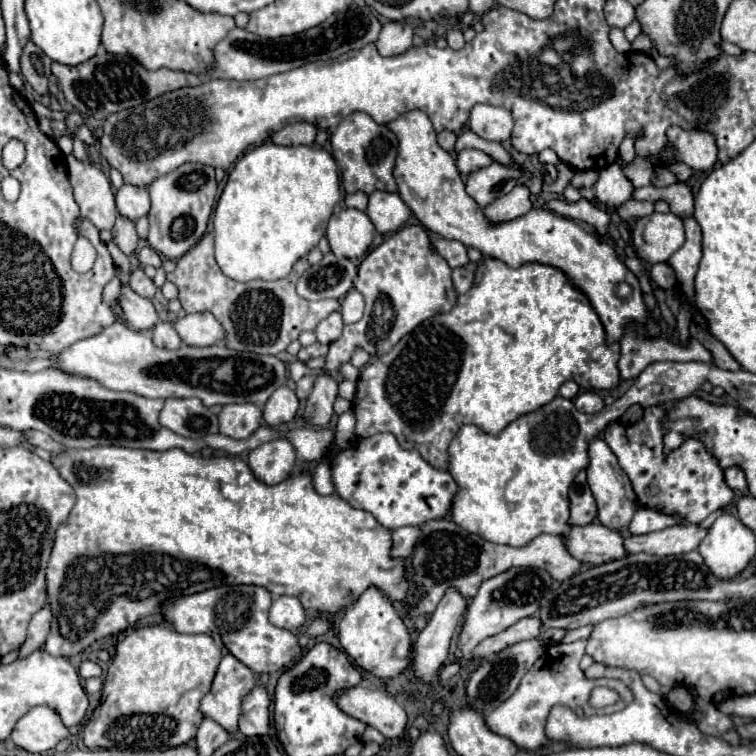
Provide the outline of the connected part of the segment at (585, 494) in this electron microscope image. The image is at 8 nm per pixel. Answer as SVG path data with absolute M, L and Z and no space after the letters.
M579 472L571 484L569 490L569 502L571 502L571 514L569 514L569 524L571 526L583 526L591 524L593 518L597 516L597 504L595 498L587 486L585 472Z

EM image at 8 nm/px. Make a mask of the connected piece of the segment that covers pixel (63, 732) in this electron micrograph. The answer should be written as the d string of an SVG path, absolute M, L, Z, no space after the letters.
M37 706L29 714L25 714L13 728L11 742L27 752L49 752L61 740L69 738L69 730L63 726L61 718L55 710L47 706Z

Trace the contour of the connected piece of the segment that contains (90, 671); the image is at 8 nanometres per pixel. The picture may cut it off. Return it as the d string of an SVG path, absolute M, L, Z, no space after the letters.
M83 660L81 662L81 668L79 668L79 676L81 678L91 678L91 676L101 676L101 668L99 668L99 664L97 662L93 662L93 660Z

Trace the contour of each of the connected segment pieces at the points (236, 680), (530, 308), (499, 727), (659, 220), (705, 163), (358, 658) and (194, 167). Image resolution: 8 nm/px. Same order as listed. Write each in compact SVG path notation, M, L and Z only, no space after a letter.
M225 654L213 678L211 690L201 702L201 712L217 720L229 734L237 732L237 720L241 716L241 698L255 686L251 668Z
M483 258L481 264L477 266L471 290L457 298L457 304L455 304L455 308L451 312L437 314L437 316L425 320L413 332L403 336L403 340L389 354L385 354L379 360L373 360L371 364L367 364L361 370L359 380L357 380L357 400L355 400L355 416L357 416L355 434L359 438L365 438L365 436L373 436L377 432L391 432L391 434L397 436L397 440L399 440L399 444L403 448L417 450L431 466L435 466L439 470L447 470L447 462L449 462L447 446L453 440L455 432L463 424L477 424L489 434L499 434L507 424L511 424L521 414L533 412L533 410L541 408L543 404L551 402L557 396L559 386L563 382L567 382L567 380L575 380L581 390L585 390L585 388L587 390L609 390L609 388L613 388L613 386L617 386L621 382L619 380L619 370L617 370L617 360L619 360L619 346L617 344L607 346L605 330L603 330L603 324L601 324L597 312L593 310L593 306L587 300L587 296L569 282L565 272L561 272L555 266L535 264L535 262L523 264L519 268L511 268L511 266L507 266L505 262L501 262L497 258Z
M577 640L573 644L555 644L555 646L549 646L547 648L547 662L549 664L547 668L531 668L519 688L515 690L515 694L505 700L495 712L491 712L487 716L487 724L493 732L513 740L519 748L525 748L525 750L539 750L541 746L545 746L549 740L545 736L545 720L547 720L547 714L549 714L549 708L555 706L555 704L565 704L569 708L575 710L575 704L587 704L589 702L589 692L595 688L595 686L607 686L611 690L615 690L621 700L631 700L631 690L621 682L621 680L587 680L579 668L579 662L581 662L581 652L585 652L585 644L587 640Z
M653 212L651 216L637 218L631 232L637 256L647 264L667 262L685 242L683 222L675 214Z
M677 126L667 130L671 146L663 150L665 162L681 160L687 166L691 166L695 172L711 170L717 162L717 146L715 138L709 132L697 132L697 130L681 130Z
M369 586L349 608L343 610L337 636L343 650L353 658L353 662L373 676L395 678L411 664L413 642L409 630L403 618L397 614L395 606L375 586Z
M181 164L177 170L157 178L149 186L151 210L149 210L149 236L147 242L159 254L169 260L179 260L189 248L193 248L207 230L209 216L213 212L217 194L215 172L205 164Z

